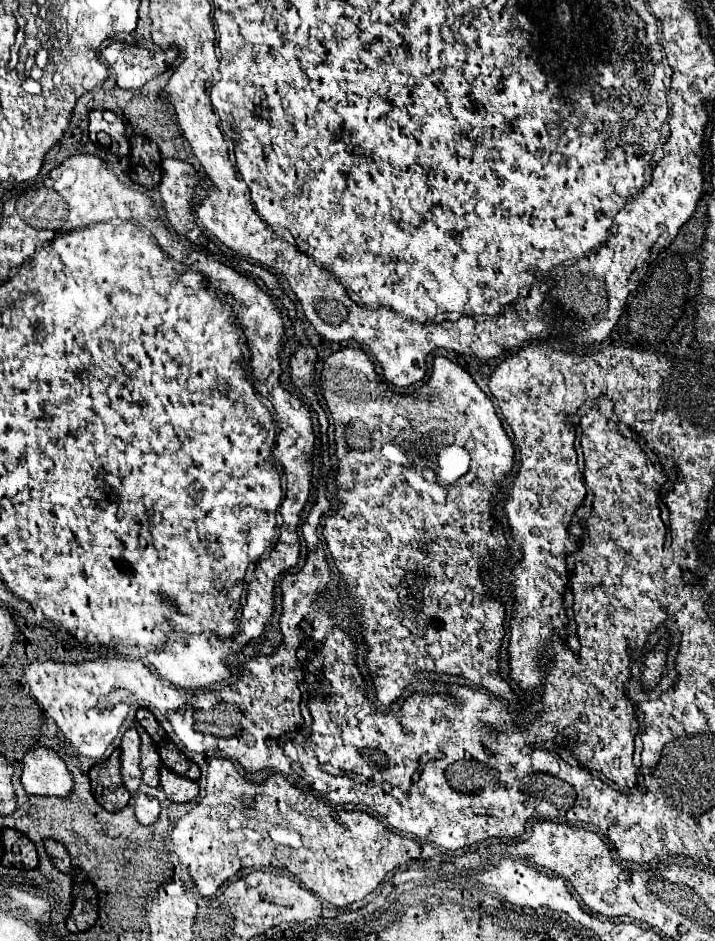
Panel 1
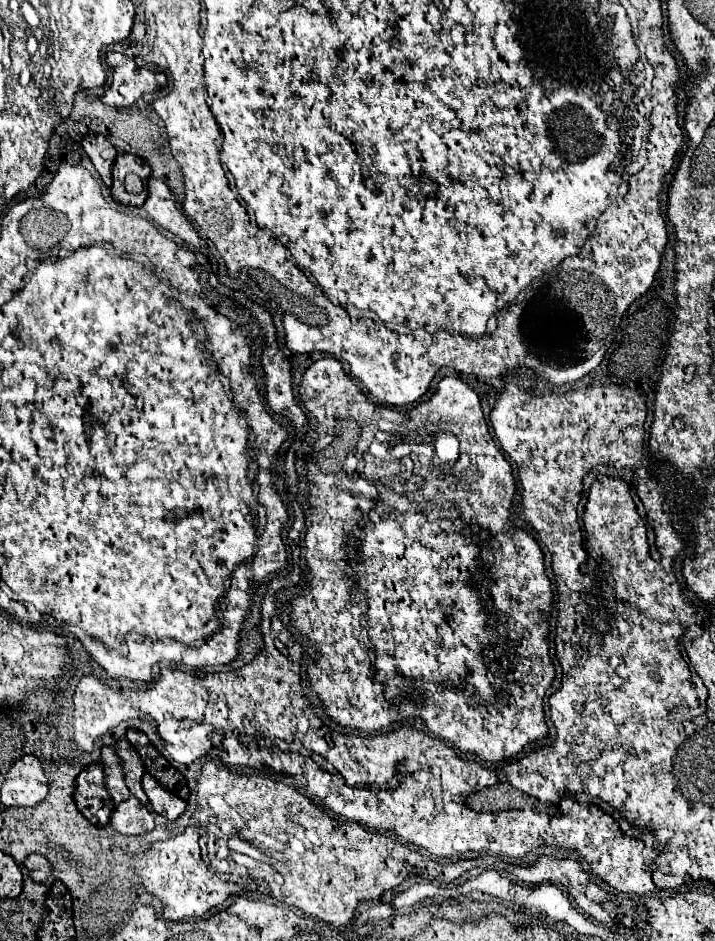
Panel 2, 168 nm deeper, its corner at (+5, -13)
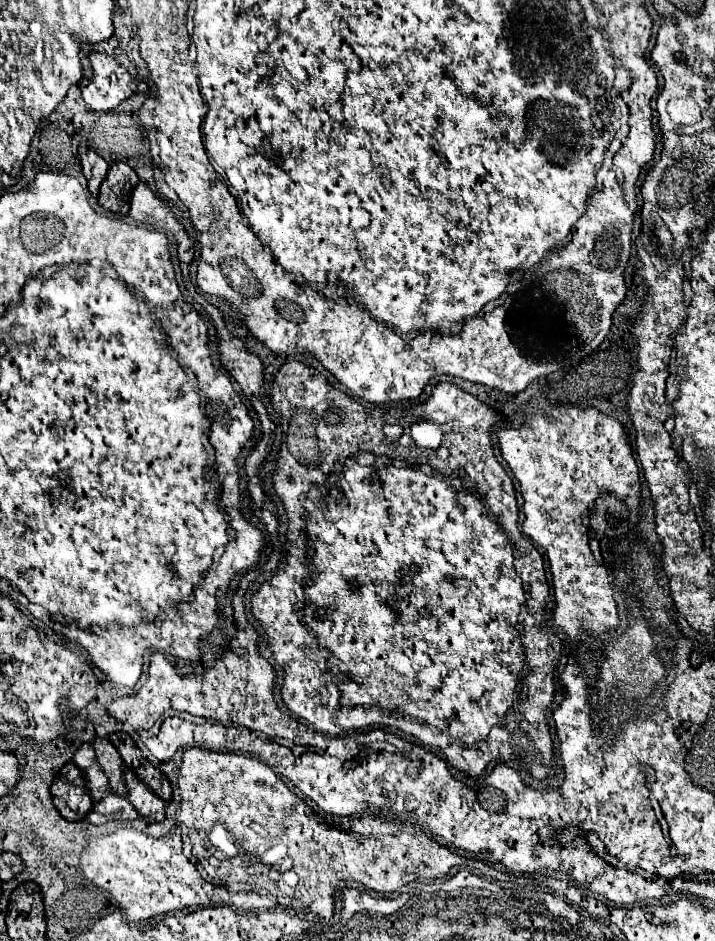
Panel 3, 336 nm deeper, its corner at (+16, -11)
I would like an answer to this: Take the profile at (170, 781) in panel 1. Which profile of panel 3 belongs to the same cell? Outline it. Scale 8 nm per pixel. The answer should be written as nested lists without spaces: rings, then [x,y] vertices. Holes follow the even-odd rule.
[[[124,768],[124,782],[128,788],[128,800],[140,812],[140,816],[148,822],[162,822],[166,810],[164,800],[148,790],[148,786],[144,786],[144,782],[140,782],[140,778],[136,778],[136,774],[132,774],[128,768]]]

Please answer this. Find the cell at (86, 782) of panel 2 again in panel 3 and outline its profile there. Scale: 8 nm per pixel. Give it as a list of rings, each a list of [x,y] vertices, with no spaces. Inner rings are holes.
[[[68,762],[60,768],[50,792],[54,798],[54,806],[66,820],[84,820],[94,808],[84,774],[78,766],[74,766],[74,762]]]

